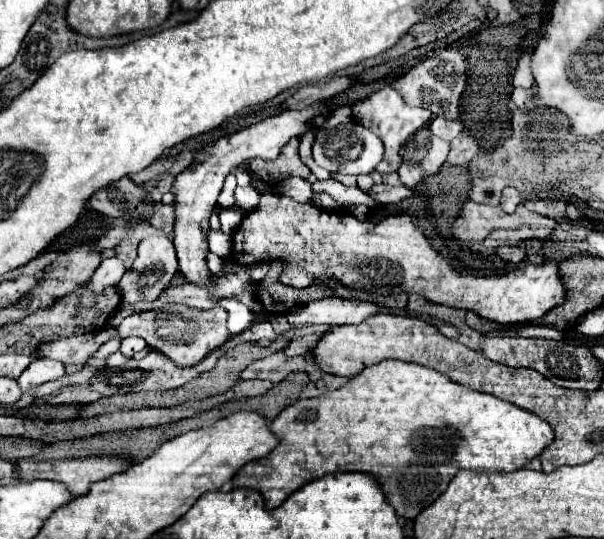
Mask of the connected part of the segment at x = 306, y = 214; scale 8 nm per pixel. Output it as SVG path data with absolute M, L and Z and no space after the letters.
M262 194L260 204L244 216L232 236L232 258L242 266L278 260L286 266L280 272L280 282L294 288L308 288L334 278L342 286L376 294L416 292L428 302L472 310L496 324L534 322L566 298L558 264L554 262L544 262L542 266L526 264L510 274L458 274L432 250L428 238L412 224L408 214L388 216L380 222L360 222L352 214L326 212L312 202L298 204L280 194Z

